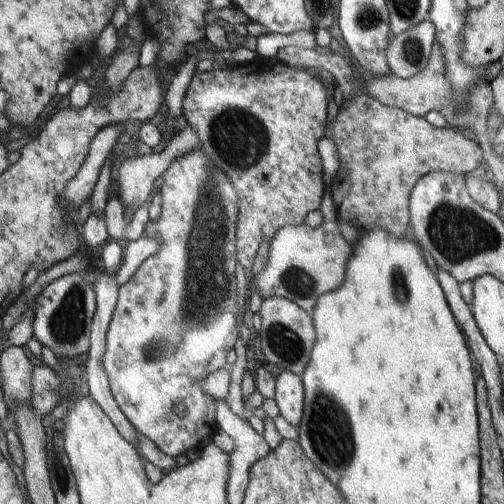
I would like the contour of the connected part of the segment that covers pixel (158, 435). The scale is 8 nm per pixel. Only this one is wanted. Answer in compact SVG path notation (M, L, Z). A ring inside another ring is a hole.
M201 148L173 160L157 186L161 188L161 214L155 222L145 224L145 232L159 242L159 248L119 288L117 306L107 330L103 368L109 378L111 396L129 424L165 456L175 460L179 454L201 452L219 430L215 422L217 400L201 388L201 382L227 366L225 352L233 348L239 336L235 326L237 194L229 178L211 164ZM177 402L183 406L183 416L175 412Z

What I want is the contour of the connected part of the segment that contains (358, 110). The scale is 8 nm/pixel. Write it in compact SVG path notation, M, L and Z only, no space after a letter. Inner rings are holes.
M357 94L353 100L343 102L343 106L345 108L337 114L333 126L327 120L325 136L333 140L339 152L339 170L331 184L331 198L337 210L335 218L347 222L355 230L361 232L387 230L397 238L407 238L409 236L409 194L421 176L429 172L465 174L477 168L479 164L483 164L479 146L465 132L459 132L449 126L437 130L425 118L417 118L399 108L387 108L379 100L363 94Z

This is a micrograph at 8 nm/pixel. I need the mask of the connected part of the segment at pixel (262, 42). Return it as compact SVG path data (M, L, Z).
M269 32L265 36L257 36L255 52L259 58L275 58L277 52L283 48L313 50L315 48L315 32L293 32L293 34Z

